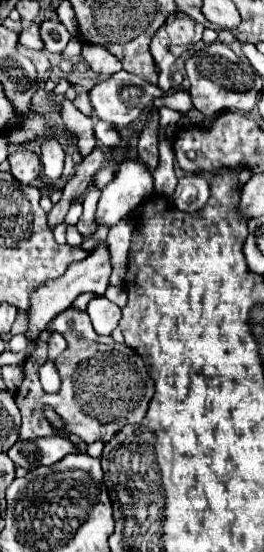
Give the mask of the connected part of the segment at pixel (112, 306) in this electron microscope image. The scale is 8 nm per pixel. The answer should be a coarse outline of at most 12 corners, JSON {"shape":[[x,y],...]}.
{"shape":[[106,297],[88,303],[86,313],[98,335],[118,325],[120,307]]}

